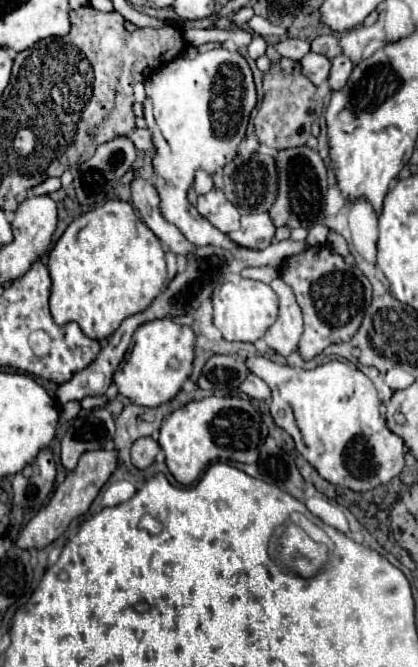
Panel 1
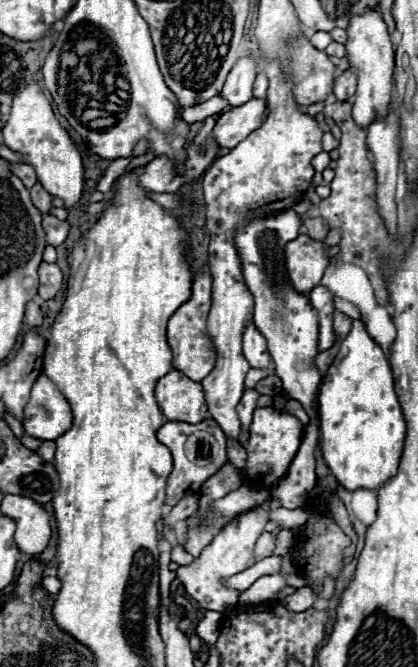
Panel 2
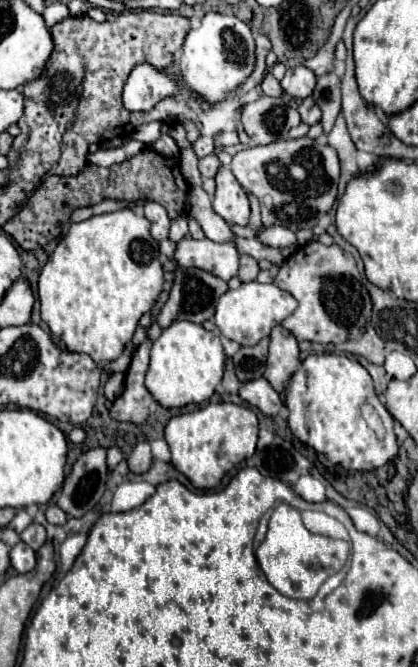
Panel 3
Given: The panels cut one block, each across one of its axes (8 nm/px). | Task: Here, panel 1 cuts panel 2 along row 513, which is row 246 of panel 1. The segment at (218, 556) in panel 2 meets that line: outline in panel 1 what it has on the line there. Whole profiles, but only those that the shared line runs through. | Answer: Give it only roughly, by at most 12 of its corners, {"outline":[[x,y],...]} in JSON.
{"outline":[[268,212],[242,216],[242,226],[228,234],[236,244],[262,250],[276,226]]}

